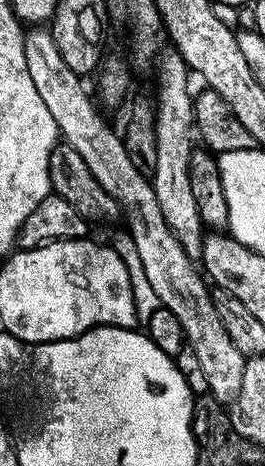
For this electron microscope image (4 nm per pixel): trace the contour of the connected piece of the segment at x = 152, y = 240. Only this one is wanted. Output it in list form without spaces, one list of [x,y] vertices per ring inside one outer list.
[[[32,27],[24,35],[23,67],[25,75],[33,78],[33,86],[37,86],[37,94],[41,94],[41,102],[45,102],[49,114],[53,114],[53,122],[57,122],[60,137],[70,148],[77,150],[77,154],[81,154],[81,158],[85,158],[85,166],[89,166],[89,170],[93,170],[93,178],[97,178],[97,182],[101,182],[103,189],[119,203],[125,220],[127,216],[127,225],[125,226],[131,234],[133,242],[136,243],[137,255],[141,258],[141,263],[144,266],[145,278],[152,286],[153,294],[160,299],[162,307],[173,310],[173,314],[177,314],[177,322],[181,322],[183,327],[185,343],[193,346],[193,351],[197,354],[197,362],[201,362],[201,370],[205,370],[207,392],[211,393],[220,405],[230,405],[241,390],[241,378],[247,369],[248,357],[243,356],[241,350],[237,350],[237,346],[233,346],[233,338],[229,338],[229,330],[225,330],[225,326],[215,309],[213,292],[208,281],[200,274],[193,257],[185,254],[181,242],[177,242],[177,234],[173,234],[173,230],[169,230],[169,222],[165,222],[165,214],[161,214],[161,206],[157,204],[154,183],[133,166],[132,159],[129,158],[123,145],[122,135],[118,131],[115,133],[103,121],[102,114],[95,109],[96,101],[93,96],[93,101],[91,101],[91,96],[87,93],[86,86],[83,85],[86,83],[76,72],[69,70],[69,66],[65,66],[65,58],[61,58],[61,50],[57,50],[57,42],[46,27]]]

